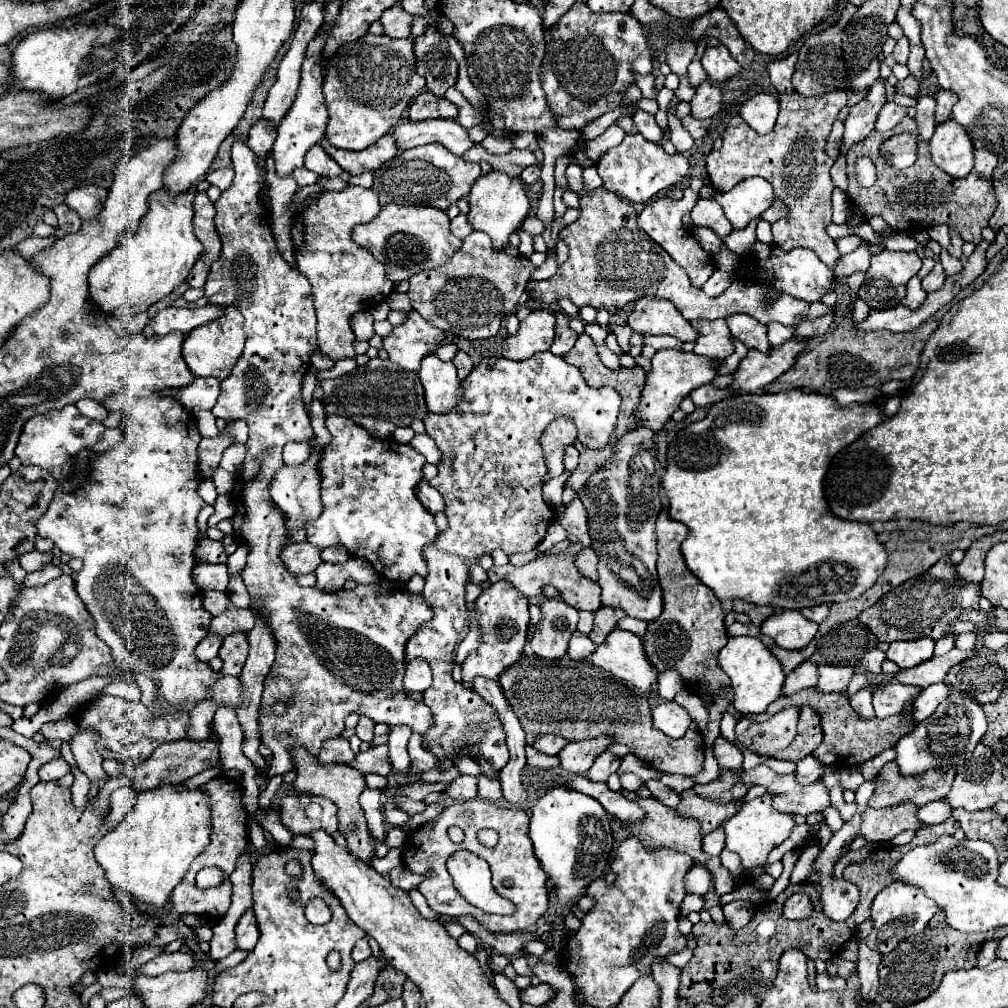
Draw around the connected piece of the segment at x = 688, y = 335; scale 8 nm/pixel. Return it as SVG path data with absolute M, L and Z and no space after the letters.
M641 297L635 303L627 325L637 333L673 335L681 341L697 339L697 331L689 321L685 321L685 317L675 309L675 305L659 297Z

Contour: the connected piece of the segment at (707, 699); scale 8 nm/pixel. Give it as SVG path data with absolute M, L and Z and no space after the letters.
M663 511L657 517L657 571L659 571L659 585L663 589L663 613L657 617L657 621L651 621L647 625L647 631L643 635L643 647L645 657L649 657L649 663L657 669L657 673L663 673L667 669L673 669L681 675L683 683L687 683L687 689L697 693L703 699L703 707L709 713L709 723L703 729L705 747L711 749L713 741L719 737L719 723L723 713L729 709L729 701L723 695L723 687L729 687L731 681L725 675L725 671L717 663L719 651L727 645L727 633L725 633L725 615L721 611L721 603L715 597L715 593L703 585L685 565L681 555L681 543L689 535L689 529L683 523L671 521L667 511Z

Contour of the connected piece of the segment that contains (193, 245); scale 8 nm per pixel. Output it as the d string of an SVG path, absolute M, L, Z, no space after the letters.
M165 189L149 197L149 211L141 219L137 233L121 237L119 245L89 271L89 299L97 311L115 317L131 317L147 311L187 279L193 263L203 251L203 245L193 235L191 203L191 189L177 199L171 199Z

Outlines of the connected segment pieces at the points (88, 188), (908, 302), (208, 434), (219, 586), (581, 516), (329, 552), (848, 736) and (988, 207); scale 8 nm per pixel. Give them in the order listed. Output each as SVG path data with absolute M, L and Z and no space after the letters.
M81 185L81 189L71 189L65 203L79 213L81 219L93 219L99 213L101 203L105 201L107 191L97 185Z
M915 275L909 283L907 283L907 295L905 295L905 299L901 301L905 307L909 307L909 309L917 309L923 301L925 301L925 297L927 297L927 293L923 291L923 287L921 287L921 279Z
M201 410L196 414L197 428L202 438L213 438L219 434L216 418L211 411Z
M197 563L193 569L193 579L197 581L201 591L225 591L227 589L227 565L209 565L209 563Z
M577 495L565 507L565 515L563 515L561 525L569 535L577 537L583 547L591 547L591 537L589 537L589 531L587 531L589 529L587 527L587 511L585 511L583 503L577 499Z
M331 545L321 551L321 559L329 561L329 563L345 563L349 557L351 555L349 553L345 555L345 547L341 547L341 545Z
M809 687L793 697L779 697L775 703L769 705L769 709L761 715L751 715L751 719L757 719L757 721L767 721L773 713L777 713L779 709L787 707L787 705L811 705L819 715L821 715L821 725L823 725L823 741L821 745L817 747L817 751L813 753L815 757L819 757L821 763L825 765L835 765L835 767L845 767L845 761L849 757L855 757L853 765L861 765L865 763L867 759L879 755L881 751L885 751L887 747L893 747L903 735L907 735L913 727L915 727L915 721L913 717L903 717L903 715L893 715L893 717L887 717L887 719L871 719L871 721L865 721L861 717L857 717L857 713L853 711L853 707L849 705L847 701L847 693L817 693L815 687Z
M905 117L901 121L901 125L897 125L895 129L891 129L887 133L873 131L863 143L849 149L847 163L857 161L861 155L873 155L873 163L877 167L877 179L871 187L861 187L855 179L855 171L849 171L849 191L847 191L849 201L853 203L853 207L863 211L867 217L871 217L875 213L881 215L887 221L887 225L891 225L893 231L915 233L915 231L923 231L933 225L945 223L951 229L957 229L965 241L971 241L977 245L981 241L981 229L987 227L989 217L993 215L993 211L997 207L993 183L989 179L983 179L981 175L977 175L977 171L971 171L963 179L953 179L951 175L947 175L933 163L927 141L921 141L917 145L917 161L913 167L909 167L909 169L891 167L889 161L881 157L881 151L879 151L881 143L889 141L895 135L915 133L915 131L917 131L917 123L909 117Z

